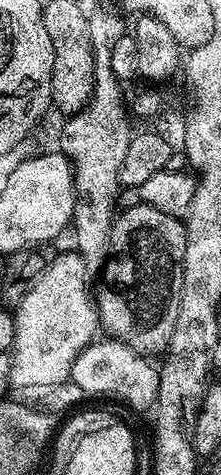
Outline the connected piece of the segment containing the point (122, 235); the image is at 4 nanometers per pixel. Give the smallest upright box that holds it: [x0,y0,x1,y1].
[94,204,186,356]

